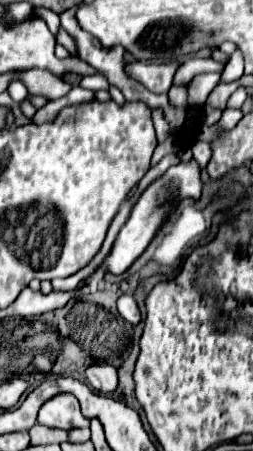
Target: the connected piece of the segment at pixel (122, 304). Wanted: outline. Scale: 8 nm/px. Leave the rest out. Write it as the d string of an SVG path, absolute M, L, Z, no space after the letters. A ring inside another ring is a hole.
M122 294L118 300L116 300L116 306L118 306L118 312L120 316L130 322L130 324L138 324L140 322L140 310L134 302L134 298L130 294Z

